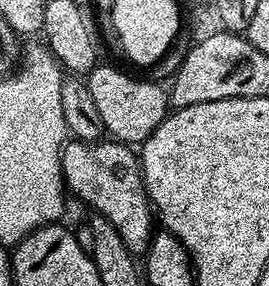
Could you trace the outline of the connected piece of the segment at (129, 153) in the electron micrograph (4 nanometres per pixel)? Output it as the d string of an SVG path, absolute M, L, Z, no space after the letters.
M69 138L60 152L60 168L64 174L62 183L67 190L69 187L74 194L80 195L81 201L86 206L93 207L91 210L95 214L106 217L106 221L110 221L110 225L114 225L114 229L118 229L118 233L122 233L122 241L126 241L126 245L132 252L147 252L154 234L154 212L152 202L148 199L148 194L144 188L144 178L140 172L140 160L137 152L129 144L119 141L84 143L81 139Z

